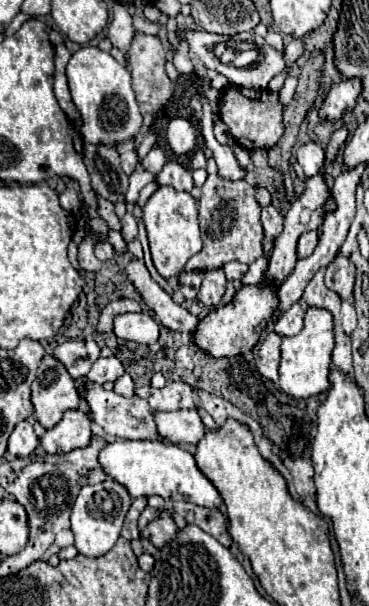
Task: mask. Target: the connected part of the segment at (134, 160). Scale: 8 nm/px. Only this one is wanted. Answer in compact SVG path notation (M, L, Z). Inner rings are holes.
M122 150L120 152L120 160L122 160L122 168L124 168L124 172L130 176L134 170L136 170L136 166L138 166L138 156L136 156L136 152L134 150Z

